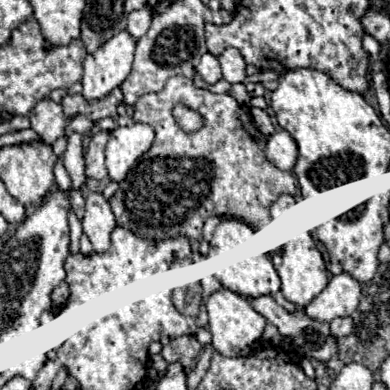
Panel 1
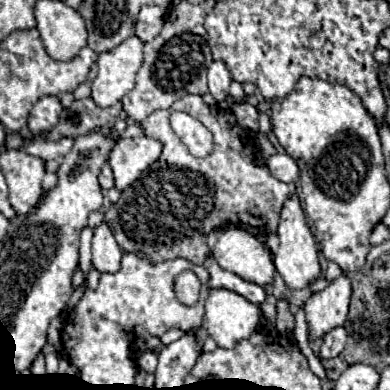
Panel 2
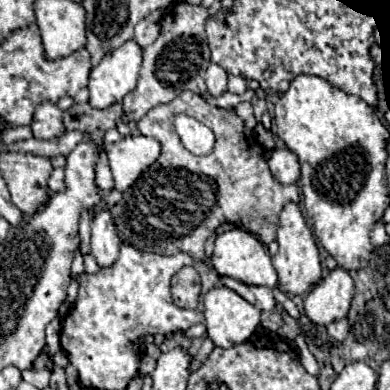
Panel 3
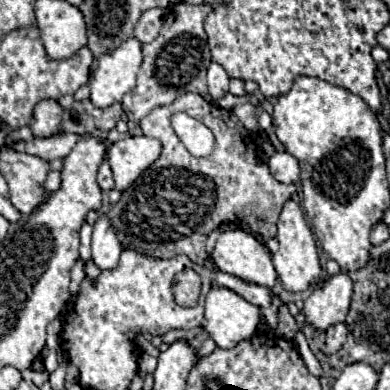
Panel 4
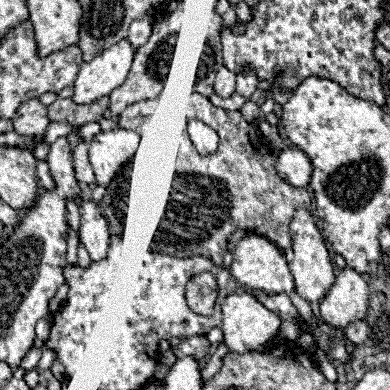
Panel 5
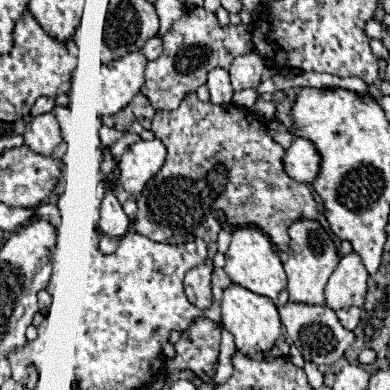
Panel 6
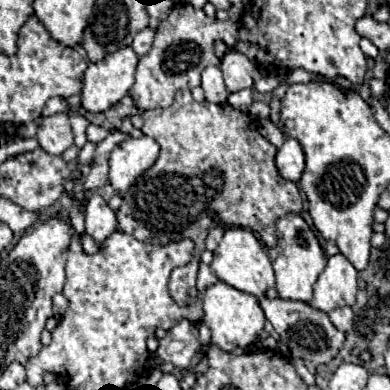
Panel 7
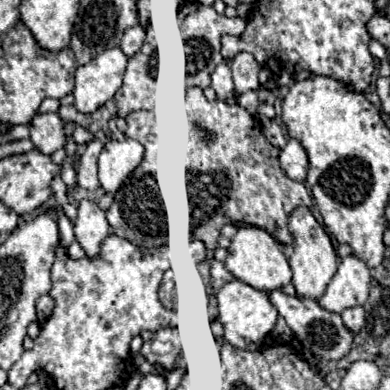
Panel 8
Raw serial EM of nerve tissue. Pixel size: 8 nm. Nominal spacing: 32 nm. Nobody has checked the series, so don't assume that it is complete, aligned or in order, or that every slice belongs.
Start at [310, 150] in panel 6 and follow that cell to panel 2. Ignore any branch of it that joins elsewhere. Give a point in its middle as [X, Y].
[283, 167]

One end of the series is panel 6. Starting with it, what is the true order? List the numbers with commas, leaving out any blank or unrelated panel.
6, 7, 8, 1, 5, 3, 4, 2

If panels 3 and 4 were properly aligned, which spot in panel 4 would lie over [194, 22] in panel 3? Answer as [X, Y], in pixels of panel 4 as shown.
[194, 22]

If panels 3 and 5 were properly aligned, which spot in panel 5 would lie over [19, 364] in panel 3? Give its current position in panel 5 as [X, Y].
[8, 360]

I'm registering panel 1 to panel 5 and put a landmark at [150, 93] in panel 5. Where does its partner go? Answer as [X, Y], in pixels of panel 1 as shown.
[157, 83]

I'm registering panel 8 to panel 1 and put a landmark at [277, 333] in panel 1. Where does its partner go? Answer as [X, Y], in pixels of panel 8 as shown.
[288, 326]

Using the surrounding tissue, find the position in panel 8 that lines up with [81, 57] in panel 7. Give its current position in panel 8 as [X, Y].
[69, 59]

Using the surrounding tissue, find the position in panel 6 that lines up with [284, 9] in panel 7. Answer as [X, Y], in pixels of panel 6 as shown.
[295, 11]

